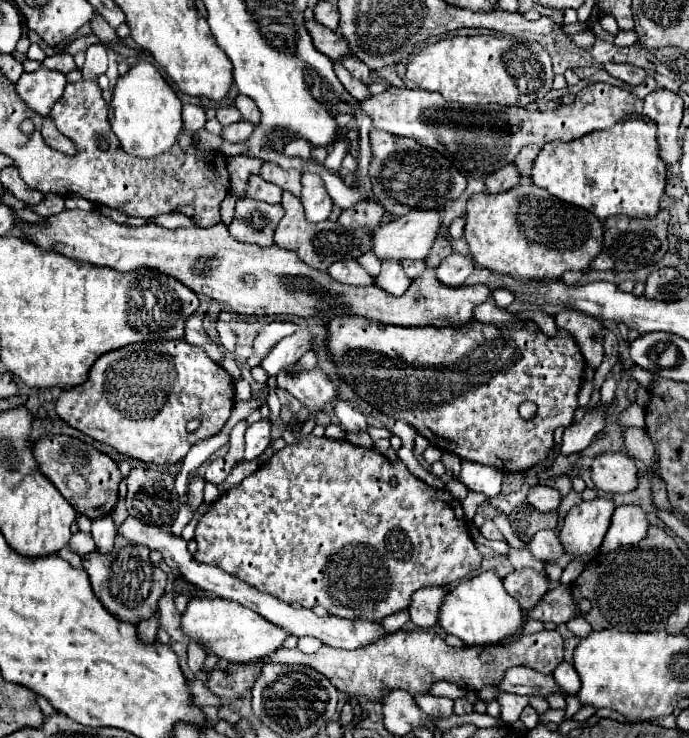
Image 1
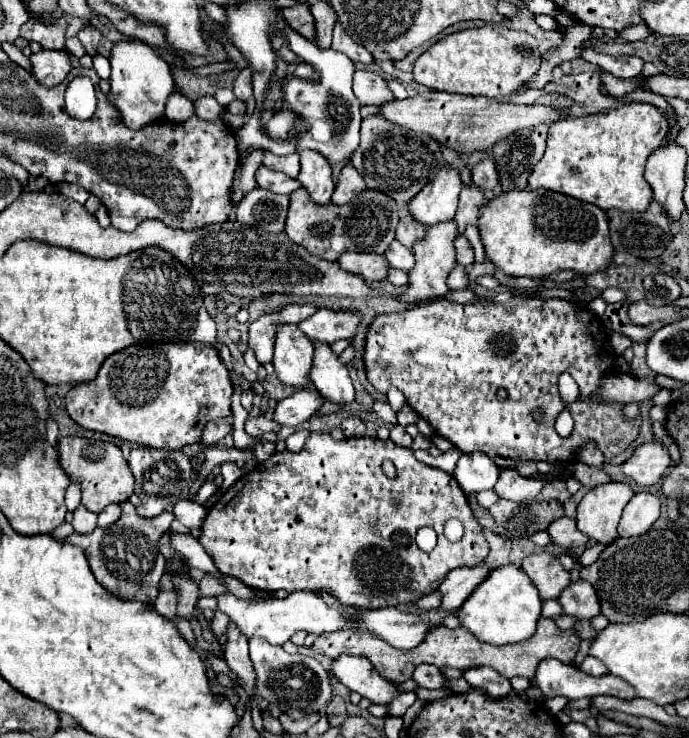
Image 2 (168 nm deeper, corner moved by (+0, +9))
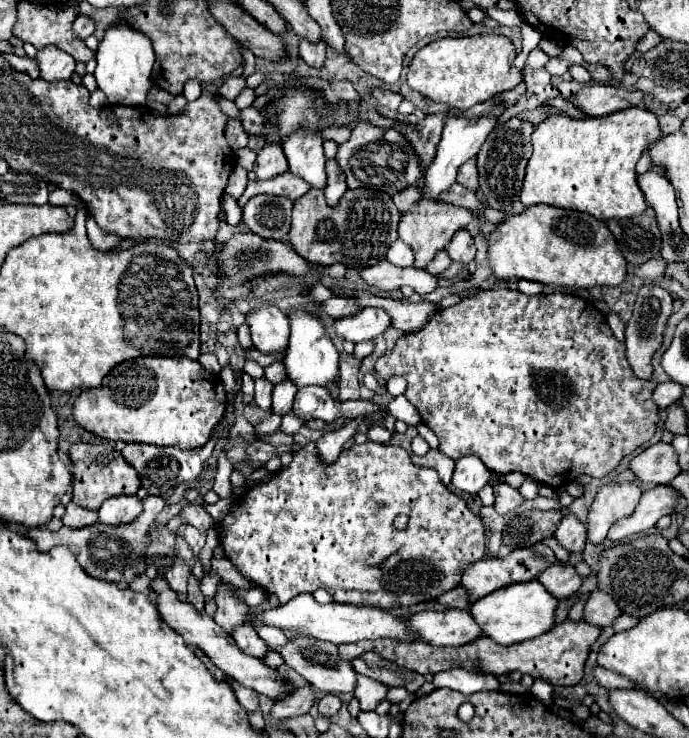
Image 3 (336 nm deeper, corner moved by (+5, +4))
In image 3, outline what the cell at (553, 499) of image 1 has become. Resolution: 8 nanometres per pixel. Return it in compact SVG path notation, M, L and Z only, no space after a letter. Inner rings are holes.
M495 483L493 485L493 491L495 491L495 503L493 503L493 509L497 513L509 513L513 509L517 509L521 503L523 503L523 497L519 495L517 489L509 487L507 483Z

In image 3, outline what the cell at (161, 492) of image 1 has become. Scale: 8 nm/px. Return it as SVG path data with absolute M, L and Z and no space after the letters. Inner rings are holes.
M211 439L201 449L183 451L177 447L155 447L155 445L145 445L145 443L127 443L123 447L121 455L137 469L137 473L141 477L141 485L151 495L165 495L169 489L177 487L179 483L187 483L187 481L197 479L197 475L203 471L203 463L211 457L215 445L217 445L217 439Z

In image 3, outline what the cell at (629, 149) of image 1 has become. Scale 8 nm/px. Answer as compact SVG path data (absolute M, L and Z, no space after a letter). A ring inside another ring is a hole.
M643 107L583 119L573 119L563 113L549 115L531 135L533 155L527 163L519 199L525 207L547 203L589 213L601 221L639 215L647 209L647 201L637 185L635 165L645 147L659 137L657 115Z

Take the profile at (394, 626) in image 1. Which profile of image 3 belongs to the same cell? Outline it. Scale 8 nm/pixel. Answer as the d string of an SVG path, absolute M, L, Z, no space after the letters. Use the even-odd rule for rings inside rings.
M455 587L443 593L437 601L445 607L457 607L457 609L469 609L469 605L473 605L473 601L469 599L469 593L463 587Z

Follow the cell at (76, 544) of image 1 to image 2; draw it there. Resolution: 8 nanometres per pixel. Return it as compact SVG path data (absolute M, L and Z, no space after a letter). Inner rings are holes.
M78 506L78 510L74 512L74 520L72 520L72 526L76 532L82 532L82 534L90 534L94 528L96 528L96 514L90 512L88 508L84 506Z

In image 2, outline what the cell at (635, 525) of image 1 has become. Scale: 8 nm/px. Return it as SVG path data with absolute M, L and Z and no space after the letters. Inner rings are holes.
M650 492L634 494L618 524L618 536L640 536L660 518L660 500Z

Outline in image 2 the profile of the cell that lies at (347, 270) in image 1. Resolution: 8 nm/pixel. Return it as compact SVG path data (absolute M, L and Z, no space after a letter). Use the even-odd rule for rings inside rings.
M346 252L338 260L338 266L344 270L362 276L366 282L374 280L384 280L386 278L386 268L388 262L384 256L378 254L366 254L366 252Z

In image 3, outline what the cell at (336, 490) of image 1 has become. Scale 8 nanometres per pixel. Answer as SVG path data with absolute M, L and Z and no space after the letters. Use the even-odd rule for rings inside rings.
M315 443L293 455L287 469L273 473L267 483L247 489L237 497L235 509L217 525L219 541L227 559L257 587L287 603L299 593L325 589L337 603L373 605L381 609L409 607L437 599L441 593L461 583L461 573L485 557L485 529L467 503L449 493L435 469L411 463L403 447L363 443L341 451L335 463L323 467L317 459ZM395 515L409 515L409 527L395 531Z

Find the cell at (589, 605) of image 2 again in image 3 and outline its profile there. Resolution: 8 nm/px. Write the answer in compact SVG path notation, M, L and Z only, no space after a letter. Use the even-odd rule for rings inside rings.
M593 591L593 595L585 603L585 621L599 625L599 627L609 627L617 617L621 615L621 609L617 609L617 603L609 593L605 591Z

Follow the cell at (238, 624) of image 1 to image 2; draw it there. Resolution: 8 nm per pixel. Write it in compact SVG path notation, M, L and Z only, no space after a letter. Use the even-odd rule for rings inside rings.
M292 592L286 598L278 600L240 600L232 594L220 594L216 596L216 610L224 612L232 624L250 640L254 636L268 640L270 644L284 644L290 640L290 636L298 630L306 630L310 634L326 634L326 632L336 632L342 628L348 628L348 612L340 606L326 606L320 598L318 592Z

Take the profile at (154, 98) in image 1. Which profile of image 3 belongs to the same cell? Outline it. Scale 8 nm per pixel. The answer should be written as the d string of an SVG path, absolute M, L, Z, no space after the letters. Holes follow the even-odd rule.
M117 21L109 25L103 41L99 43L95 59L97 59L97 69L93 75L97 79L99 89L107 95L111 105L137 107L147 103L147 91L151 87L155 53L153 53L151 41L145 39L139 29L133 29L133 25L125 25L125 21Z

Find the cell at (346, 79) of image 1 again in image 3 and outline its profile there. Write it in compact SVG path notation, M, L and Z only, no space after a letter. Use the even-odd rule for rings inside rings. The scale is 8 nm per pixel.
M373 89L373 99L381 105L381 107L387 107L389 111L397 111L399 103L405 99L401 93L395 93L395 91L383 91L383 89Z

